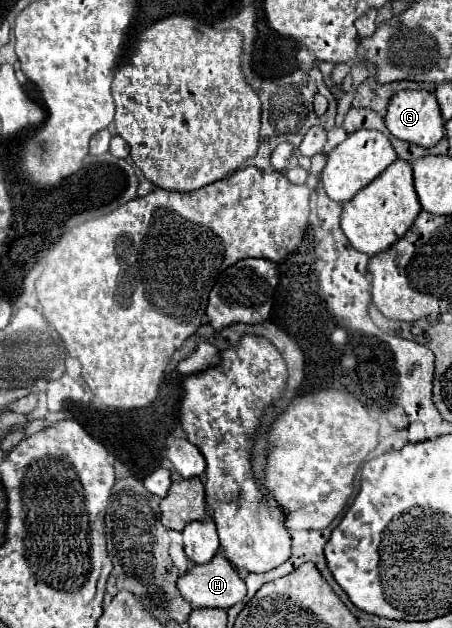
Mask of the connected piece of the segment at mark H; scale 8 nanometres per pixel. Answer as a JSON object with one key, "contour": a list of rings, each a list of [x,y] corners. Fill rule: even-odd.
{"contour":[[[215,555],[205,565],[195,565],[177,581],[177,587],[193,607],[229,609],[247,593],[245,581],[223,555]]]}

